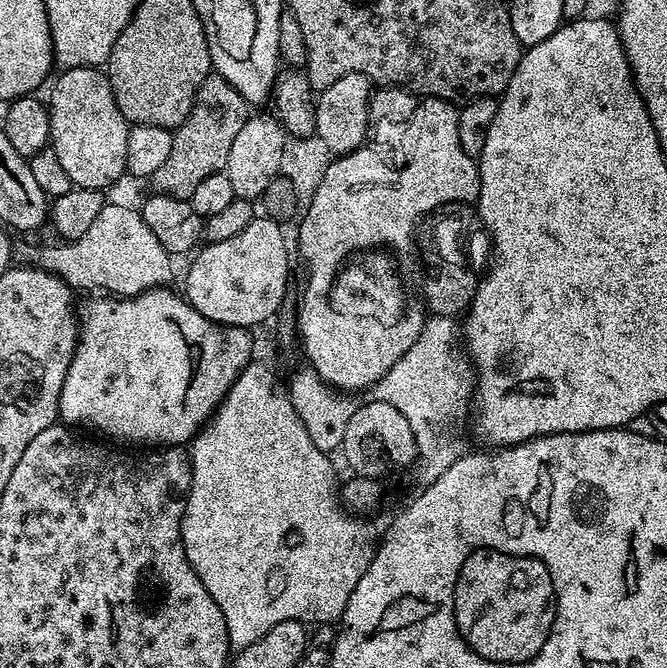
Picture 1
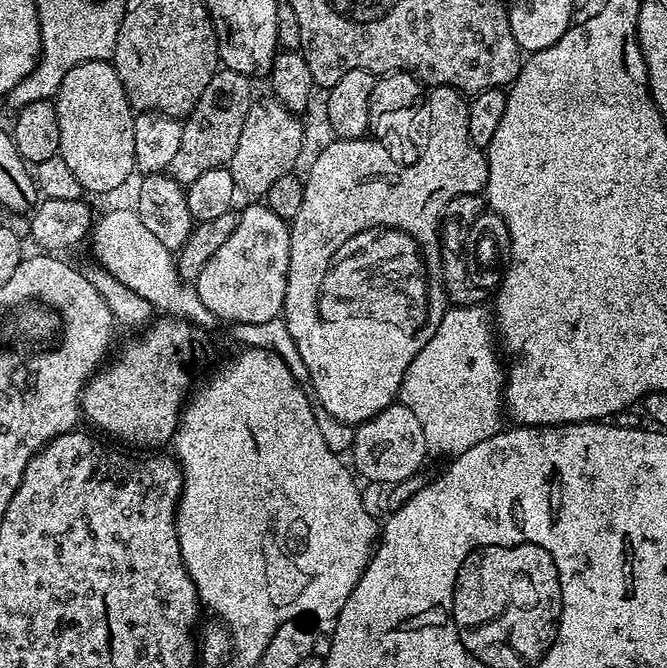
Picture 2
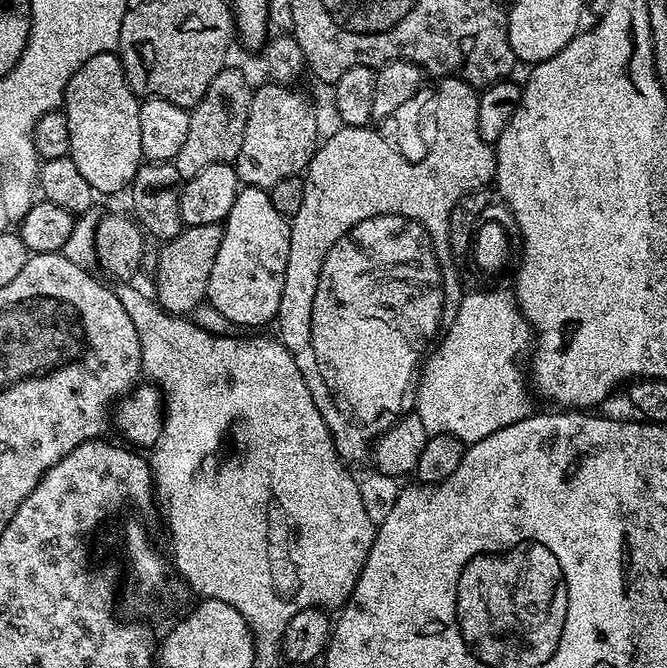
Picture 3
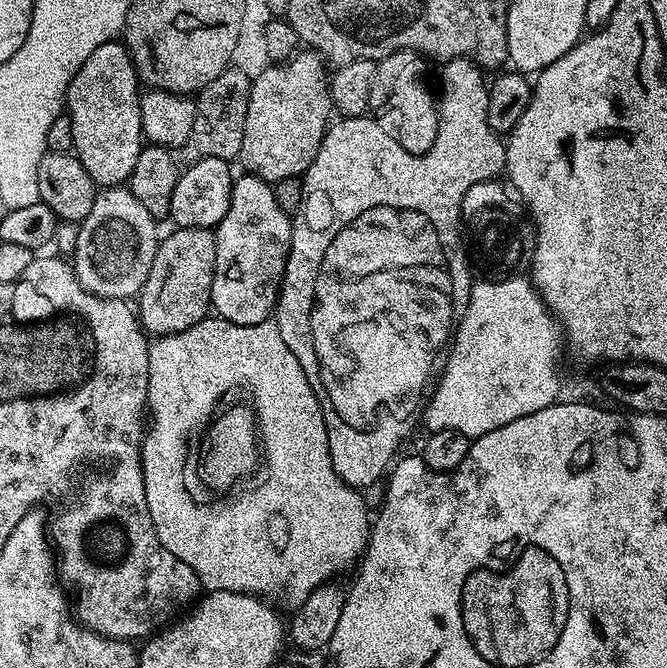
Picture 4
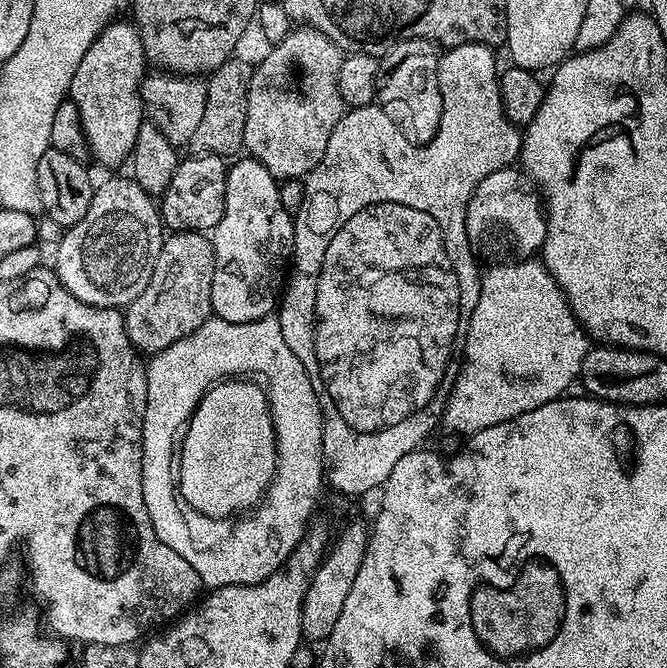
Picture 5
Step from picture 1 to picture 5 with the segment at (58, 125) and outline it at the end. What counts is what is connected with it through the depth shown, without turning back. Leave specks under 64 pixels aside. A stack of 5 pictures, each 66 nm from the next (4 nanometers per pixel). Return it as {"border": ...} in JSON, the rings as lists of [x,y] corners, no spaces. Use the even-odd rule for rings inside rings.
{"border":[[[113,20],[94,38],[68,87],[68,96],[78,106],[89,153],[104,166],[118,166],[131,157],[139,127],[146,121],[140,101],[140,83],[146,75],[144,47],[135,23],[125,20]]]}

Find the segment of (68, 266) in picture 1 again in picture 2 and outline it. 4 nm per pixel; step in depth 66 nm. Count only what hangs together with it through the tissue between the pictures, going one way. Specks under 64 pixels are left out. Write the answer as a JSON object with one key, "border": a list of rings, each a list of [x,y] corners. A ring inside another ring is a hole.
{"border":[[[116,208],[101,219],[99,217],[93,225],[91,242],[97,258],[95,261],[113,274],[114,278],[118,278],[124,286],[153,304],[159,313],[176,316],[189,323],[192,312],[196,312],[196,304],[202,304],[196,287],[192,284],[184,285],[177,274],[173,251],[166,248],[143,225],[135,209]]]}

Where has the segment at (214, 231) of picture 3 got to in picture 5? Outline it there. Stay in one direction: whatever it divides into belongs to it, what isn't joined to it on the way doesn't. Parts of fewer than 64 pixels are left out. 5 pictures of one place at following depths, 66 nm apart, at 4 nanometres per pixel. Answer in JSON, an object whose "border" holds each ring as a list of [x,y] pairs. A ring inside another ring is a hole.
{"border":[[[172,232],[165,235],[162,250],[158,250],[158,262],[154,262],[154,274],[150,274],[150,282],[146,282],[146,290],[142,290],[142,294],[138,294],[138,298],[134,298],[132,304],[127,305],[124,312],[124,325],[126,326],[126,334],[130,338],[133,348],[141,354],[155,354],[166,350],[166,346],[174,346],[174,342],[178,342],[182,338],[186,338],[190,334],[194,334],[194,330],[198,330],[198,326],[202,326],[202,322],[206,322],[213,315],[211,304],[211,284],[214,282],[214,270],[216,269],[216,259],[214,258],[214,250],[212,249],[211,239],[202,232]]]}

